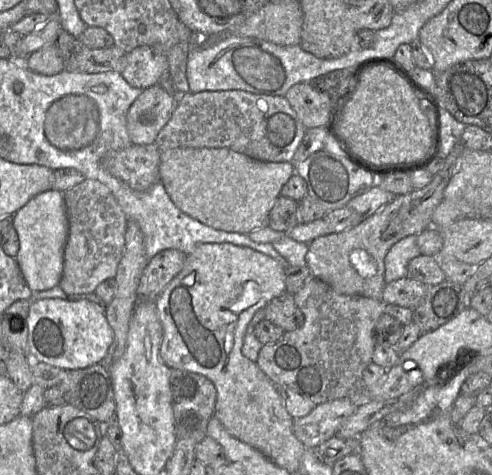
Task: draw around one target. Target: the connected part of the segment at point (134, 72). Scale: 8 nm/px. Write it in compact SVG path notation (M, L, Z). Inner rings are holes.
M139 46L127 54L121 74L130 86L145 89L158 84L167 69L168 60L163 52L149 46Z

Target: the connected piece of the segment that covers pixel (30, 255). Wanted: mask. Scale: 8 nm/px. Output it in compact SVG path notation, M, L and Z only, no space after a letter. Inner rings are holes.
M50 189L34 196L14 214L13 227L20 242L15 259L29 288L38 292L58 286L63 273L64 251L69 234L63 193Z

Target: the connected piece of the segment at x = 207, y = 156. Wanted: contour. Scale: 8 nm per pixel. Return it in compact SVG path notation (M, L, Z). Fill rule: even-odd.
M172 148L160 154L160 183L188 216L215 229L248 234L268 227L268 215L283 185L295 174L293 162L264 162L228 148Z

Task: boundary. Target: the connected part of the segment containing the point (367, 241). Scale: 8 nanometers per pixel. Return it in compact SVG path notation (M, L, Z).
M461 135L460 142L445 158L443 168L433 176L428 185L409 194L397 195L392 202L353 228L320 236L309 243L306 266L311 274L340 294L365 296L381 301L386 285L385 257L389 249L402 238L419 235L432 227L433 212L443 200L444 191L457 168L457 160L464 148L466 147Z

